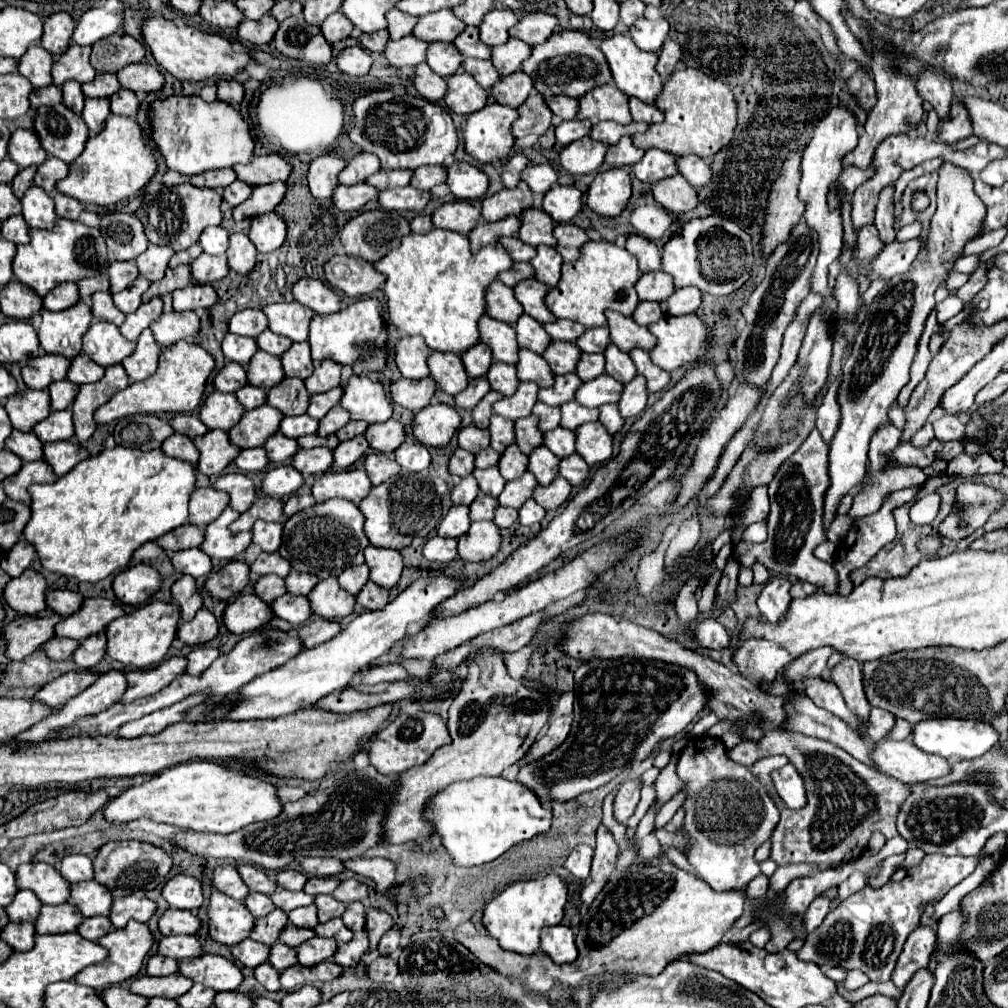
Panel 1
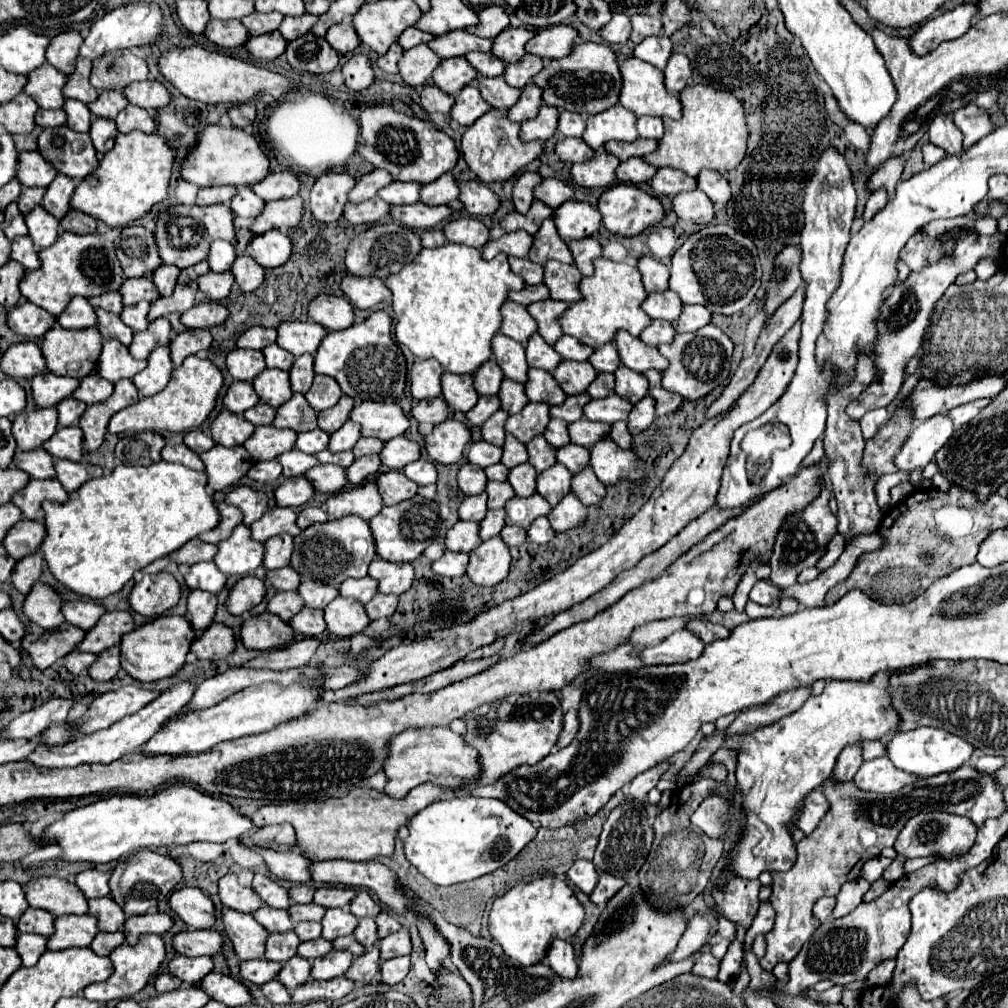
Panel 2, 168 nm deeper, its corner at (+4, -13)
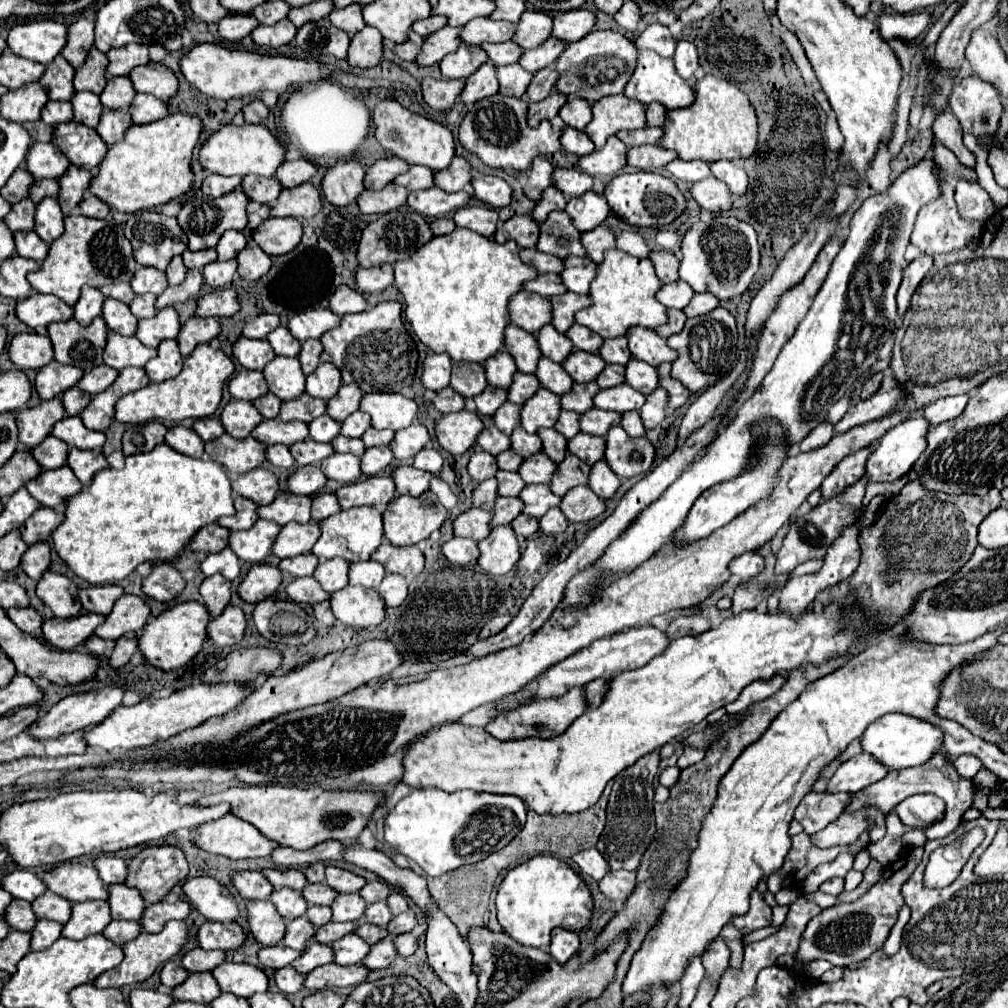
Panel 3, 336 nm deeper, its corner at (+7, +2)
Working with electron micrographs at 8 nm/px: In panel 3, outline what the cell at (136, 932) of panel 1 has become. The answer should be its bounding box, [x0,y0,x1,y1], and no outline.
[91,920,187,988]

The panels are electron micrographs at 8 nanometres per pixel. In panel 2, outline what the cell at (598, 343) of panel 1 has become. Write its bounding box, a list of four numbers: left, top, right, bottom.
[588,343,620,373]

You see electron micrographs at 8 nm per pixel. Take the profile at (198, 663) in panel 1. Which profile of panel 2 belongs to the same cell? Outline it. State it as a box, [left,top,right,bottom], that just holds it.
[26,681,194,767]

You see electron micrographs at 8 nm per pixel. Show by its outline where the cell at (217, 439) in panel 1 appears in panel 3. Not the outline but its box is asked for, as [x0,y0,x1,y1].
[205,432,267,474]

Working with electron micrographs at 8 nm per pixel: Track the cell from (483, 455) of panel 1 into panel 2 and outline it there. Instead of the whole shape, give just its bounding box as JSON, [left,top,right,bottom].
[484,463,508,481]

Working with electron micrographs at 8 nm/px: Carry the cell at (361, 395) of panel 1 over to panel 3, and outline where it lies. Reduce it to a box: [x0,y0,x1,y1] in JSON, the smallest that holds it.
[359,392,417,430]

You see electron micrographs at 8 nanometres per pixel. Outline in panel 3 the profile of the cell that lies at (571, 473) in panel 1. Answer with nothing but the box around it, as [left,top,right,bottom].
[587,460,621,500]

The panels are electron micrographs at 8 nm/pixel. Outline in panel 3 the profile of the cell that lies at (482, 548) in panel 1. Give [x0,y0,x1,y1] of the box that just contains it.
[477,526,519,576]

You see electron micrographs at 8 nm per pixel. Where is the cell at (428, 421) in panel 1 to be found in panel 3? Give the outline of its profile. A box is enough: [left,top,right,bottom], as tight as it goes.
[435,412,483,454]

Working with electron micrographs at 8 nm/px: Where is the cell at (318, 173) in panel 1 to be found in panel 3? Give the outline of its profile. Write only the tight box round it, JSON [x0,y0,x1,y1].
[321,160,365,206]

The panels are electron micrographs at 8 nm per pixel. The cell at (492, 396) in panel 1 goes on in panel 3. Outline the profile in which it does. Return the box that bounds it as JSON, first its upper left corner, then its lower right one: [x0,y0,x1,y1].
[493,402,521,436]

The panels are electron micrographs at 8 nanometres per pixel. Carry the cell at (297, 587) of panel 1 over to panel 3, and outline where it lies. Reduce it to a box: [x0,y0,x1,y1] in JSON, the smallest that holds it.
[313,558,349,594]

